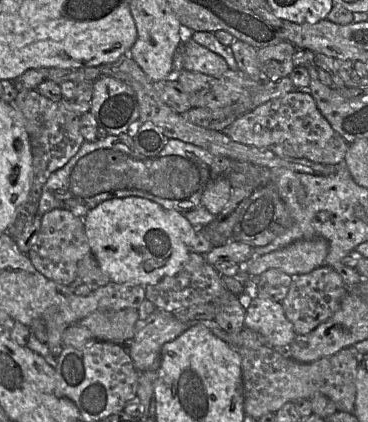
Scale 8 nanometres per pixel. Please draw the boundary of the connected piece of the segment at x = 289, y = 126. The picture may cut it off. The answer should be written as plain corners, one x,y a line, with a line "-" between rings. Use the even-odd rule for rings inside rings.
299,90
259,105
238,117
223,132
238,143
316,163
344,162
350,145
320,113
312,95

